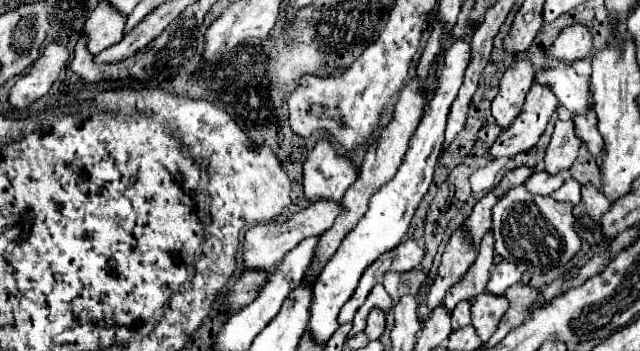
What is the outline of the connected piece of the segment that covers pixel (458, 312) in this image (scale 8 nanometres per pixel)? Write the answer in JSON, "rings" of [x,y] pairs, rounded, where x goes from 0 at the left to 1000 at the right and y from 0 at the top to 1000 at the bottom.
{"rings":[[[719,858],[706,886],[706,937],[734,920],[734,858]]]}

